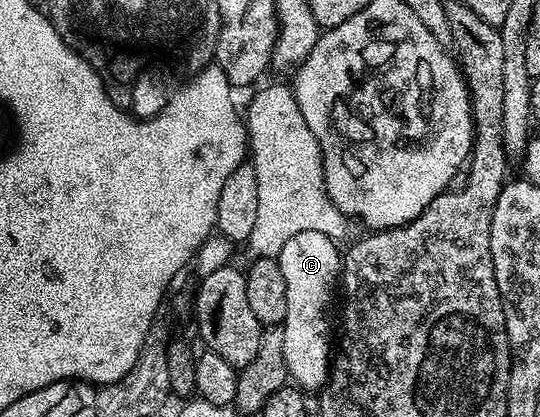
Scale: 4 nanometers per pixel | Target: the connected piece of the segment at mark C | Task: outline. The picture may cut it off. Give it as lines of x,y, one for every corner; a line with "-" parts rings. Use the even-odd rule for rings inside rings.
298,232
298,236
290,236
290,240
286,240
286,244
282,248
282,252
278,255
278,261
282,268
282,276
286,279
286,316
282,323
282,329
284,332
284,355
286,356
286,368
288,369
289,379
299,389
305,392
319,391
321,387
327,383
330,373
330,357
328,358
328,309
332,306
332,293
337,293
338,279
342,274
342,250
333,239
322,236
322,232

